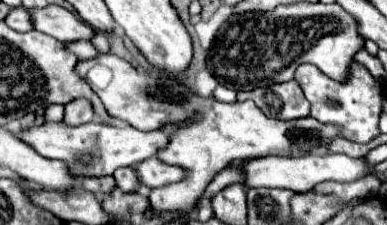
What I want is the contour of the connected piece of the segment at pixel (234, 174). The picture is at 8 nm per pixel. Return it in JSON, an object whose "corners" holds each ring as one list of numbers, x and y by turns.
{"corners":[[228,168,228,170,222,170,210,184,208,184,208,188,206,188,206,194,202,196,202,200,204,198,212,198,218,190,222,190,222,188,226,188,228,184,234,184,234,182,242,182,242,174,240,174,240,170,238,168]]}

